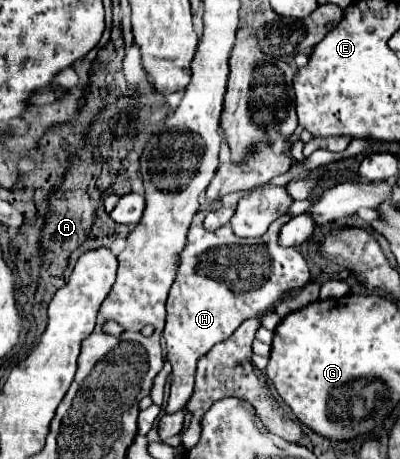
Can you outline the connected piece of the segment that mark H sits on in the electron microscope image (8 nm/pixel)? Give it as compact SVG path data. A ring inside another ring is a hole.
M282 216L276 222L270 224L268 232L260 238L236 238L228 224L220 226L218 230L210 232L202 226L192 226L188 232L188 242L184 250L180 252L180 262L176 270L176 280L170 288L168 302L166 302L166 326L164 326L164 338L166 338L166 360L172 364L172 382L170 382L170 396L164 412L178 412L186 406L188 398L194 392L194 372L196 362L216 344L226 340L246 318L256 318L268 310L274 308L274 304L280 300L280 296L288 290L302 288L310 282L308 262L296 248L282 248L278 246L278 230L288 218ZM226 278L234 278L234 290L226 282Z

